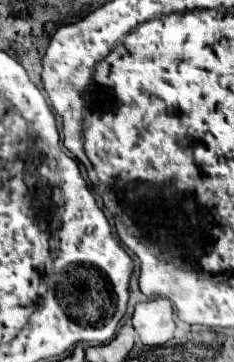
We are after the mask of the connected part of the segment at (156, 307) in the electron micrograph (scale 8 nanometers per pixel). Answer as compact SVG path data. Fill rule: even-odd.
M166 298L148 300L136 304L132 324L146 346L160 346L174 336L174 320L172 320L172 304Z

